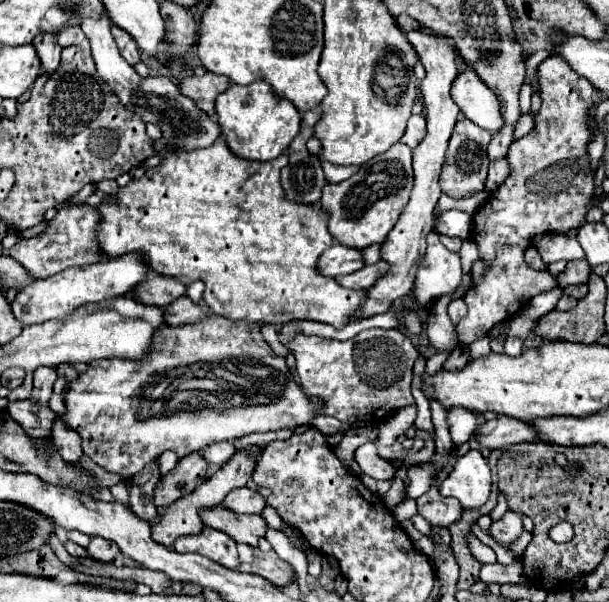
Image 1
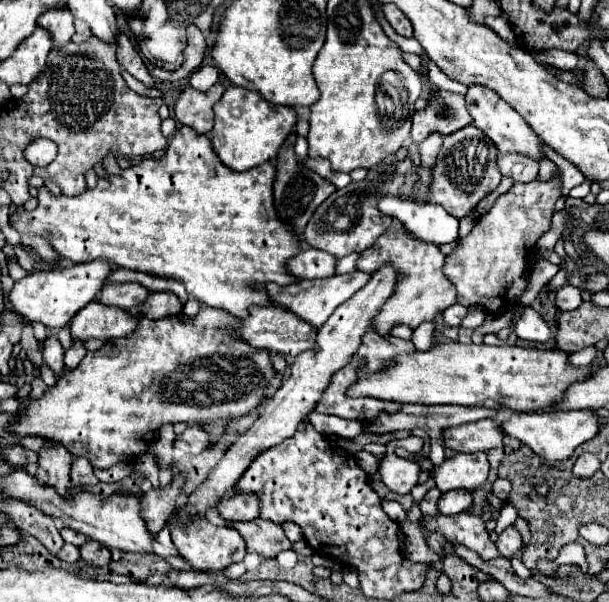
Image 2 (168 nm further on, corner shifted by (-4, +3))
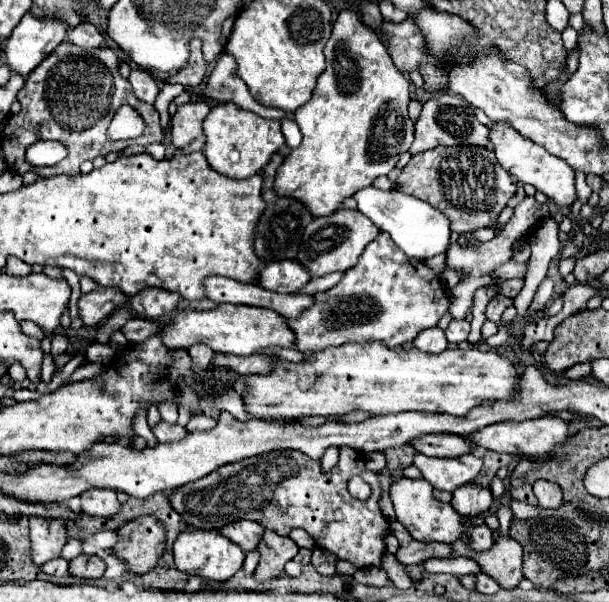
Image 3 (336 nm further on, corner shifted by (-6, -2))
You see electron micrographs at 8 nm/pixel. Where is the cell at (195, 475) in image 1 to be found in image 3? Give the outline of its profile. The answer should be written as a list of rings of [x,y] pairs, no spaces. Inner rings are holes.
[[[144,516],[126,522],[118,530],[118,544],[114,552],[130,564],[130,570],[144,574],[152,570],[164,552],[166,528],[154,518]]]

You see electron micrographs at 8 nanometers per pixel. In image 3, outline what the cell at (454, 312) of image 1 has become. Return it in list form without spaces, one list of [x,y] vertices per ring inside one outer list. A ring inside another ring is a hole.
[[[452,318],[448,328],[446,328],[446,338],[448,342],[462,342],[468,338],[468,332],[470,332],[470,322],[468,320],[456,320]]]

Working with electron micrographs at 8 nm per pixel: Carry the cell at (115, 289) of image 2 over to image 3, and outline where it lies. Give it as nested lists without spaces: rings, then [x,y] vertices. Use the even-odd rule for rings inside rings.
[[[98,288],[90,294],[82,294],[78,300],[80,318],[86,326],[100,324],[106,316],[114,312],[114,308],[124,306],[130,302],[130,296],[126,296],[120,288]]]

